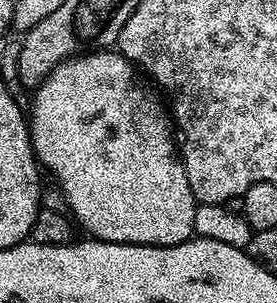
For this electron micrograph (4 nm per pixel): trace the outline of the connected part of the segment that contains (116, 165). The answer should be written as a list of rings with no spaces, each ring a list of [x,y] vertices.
[[[91,51],[86,55],[68,57],[39,82],[34,93],[35,98],[31,101],[31,113],[29,109],[29,128],[31,130],[31,145],[35,148],[35,159],[46,172],[48,169],[59,180],[57,188],[63,195],[70,216],[76,222],[79,220],[91,232],[88,234],[92,238],[113,243],[125,243],[126,245],[176,245],[182,241],[191,240],[195,233],[194,213],[197,202],[189,187],[189,179],[183,166],[181,149],[177,144],[177,129],[173,124],[172,114],[169,112],[164,98],[140,76],[136,66],[132,65],[118,51]]]

